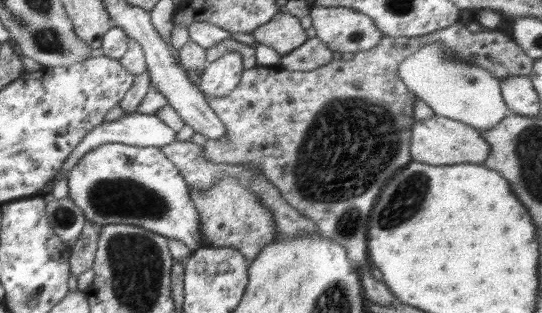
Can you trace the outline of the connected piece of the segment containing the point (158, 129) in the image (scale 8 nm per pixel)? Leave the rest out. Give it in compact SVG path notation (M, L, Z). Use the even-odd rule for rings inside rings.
M138 111L134 114L128 114L119 118L118 120L113 120L111 122L103 122L98 127L93 128L91 132L88 132L82 139L81 142L75 146L75 150L71 150L71 154L67 157L67 160L63 162L61 170L39 190L38 196L45 196L45 194L51 194L54 185L60 180L64 175L67 176L73 165L85 154L87 151L93 150L102 144L107 144L109 142L120 142L121 144L135 145L135 146L167 146L171 142L175 141L175 135L177 132L173 130L170 126L167 126L161 119L157 118L156 114L141 114Z

